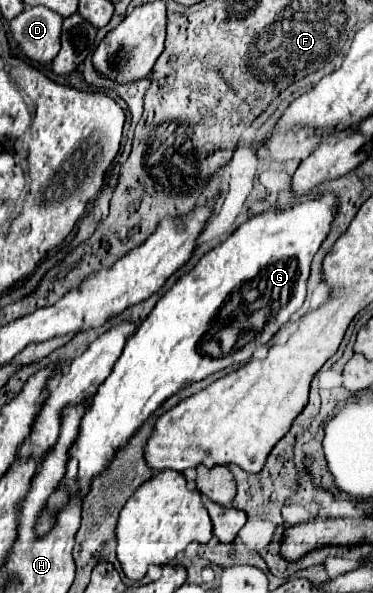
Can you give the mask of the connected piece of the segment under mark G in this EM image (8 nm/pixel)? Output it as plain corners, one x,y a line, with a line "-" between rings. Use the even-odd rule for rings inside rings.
324,194
314,200
298,202
288,210
264,212
246,220
236,232
232,232
232,236
228,236
228,240
206,252
188,274
178,278
174,286
164,292
154,310
128,338
124,352
116,360
110,376
102,382
102,386
98,386
98,392
92,396
86,414
80,420
78,436
68,450
64,478
60,480
54,494
50,494
46,506
42,508
42,514
38,514
34,526
34,532
38,536
50,532
50,528
56,524
58,510
62,510
64,504
68,504
72,498
84,498
90,492
94,476
102,474
108,468
118,450
128,444
128,440
152,416
152,412
168,400
168,396
176,394
180,388
190,386
192,382
204,380
206,376
224,370
226,366
246,362
252,358
260,342
266,344
278,332
278,328
290,320
290,316
304,304
310,262
324,242
334,220
334,200
336,198
332,194

